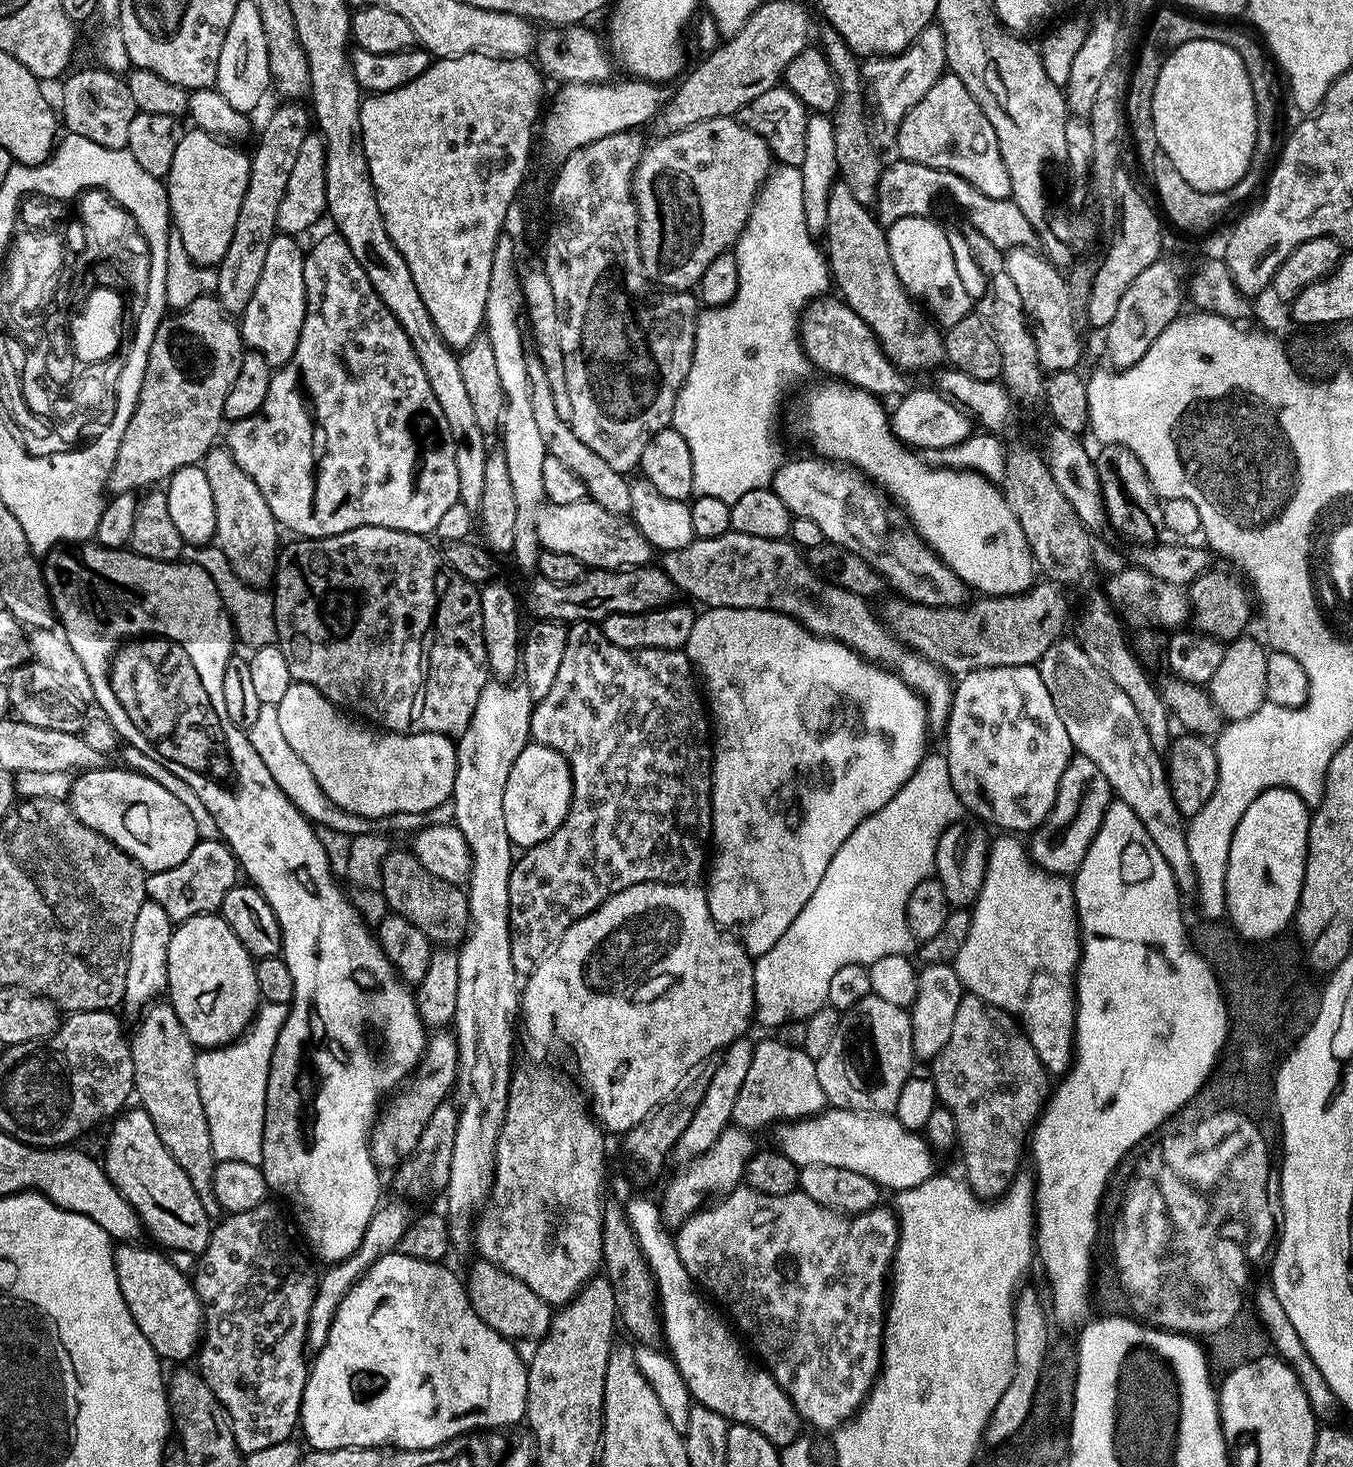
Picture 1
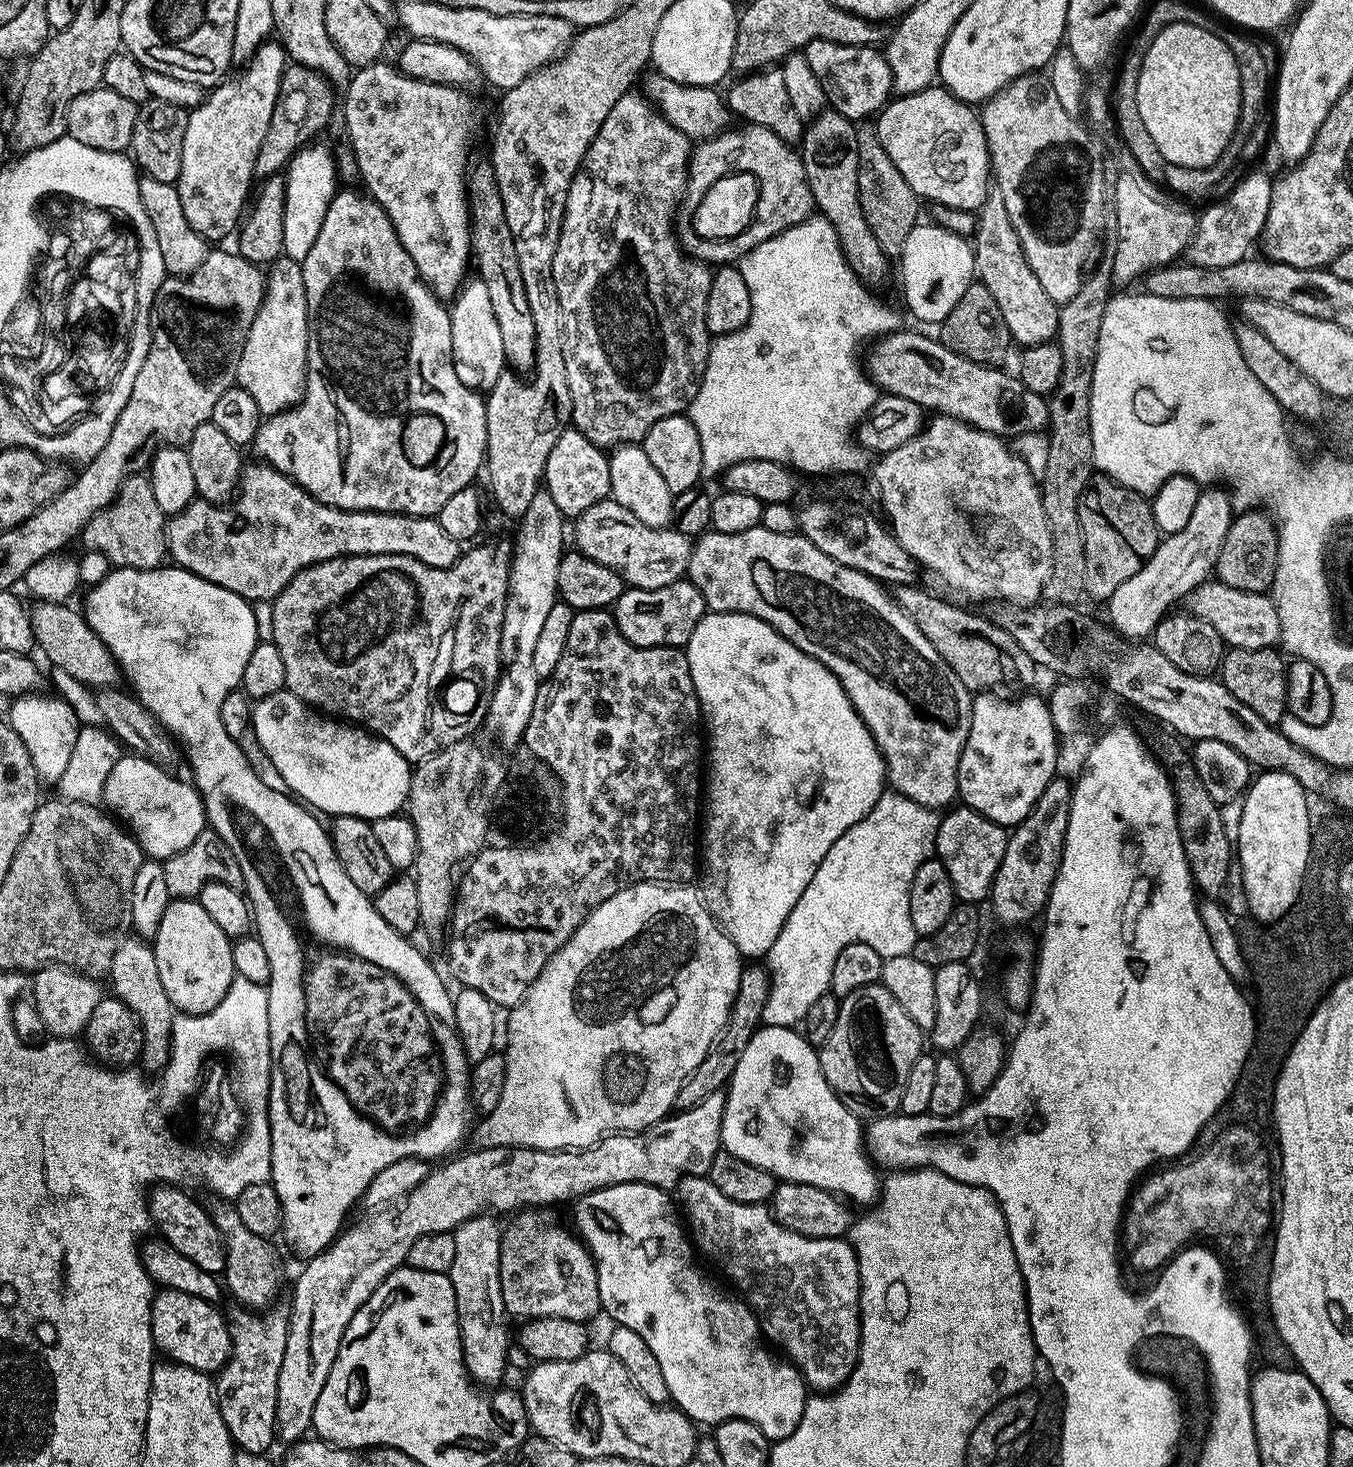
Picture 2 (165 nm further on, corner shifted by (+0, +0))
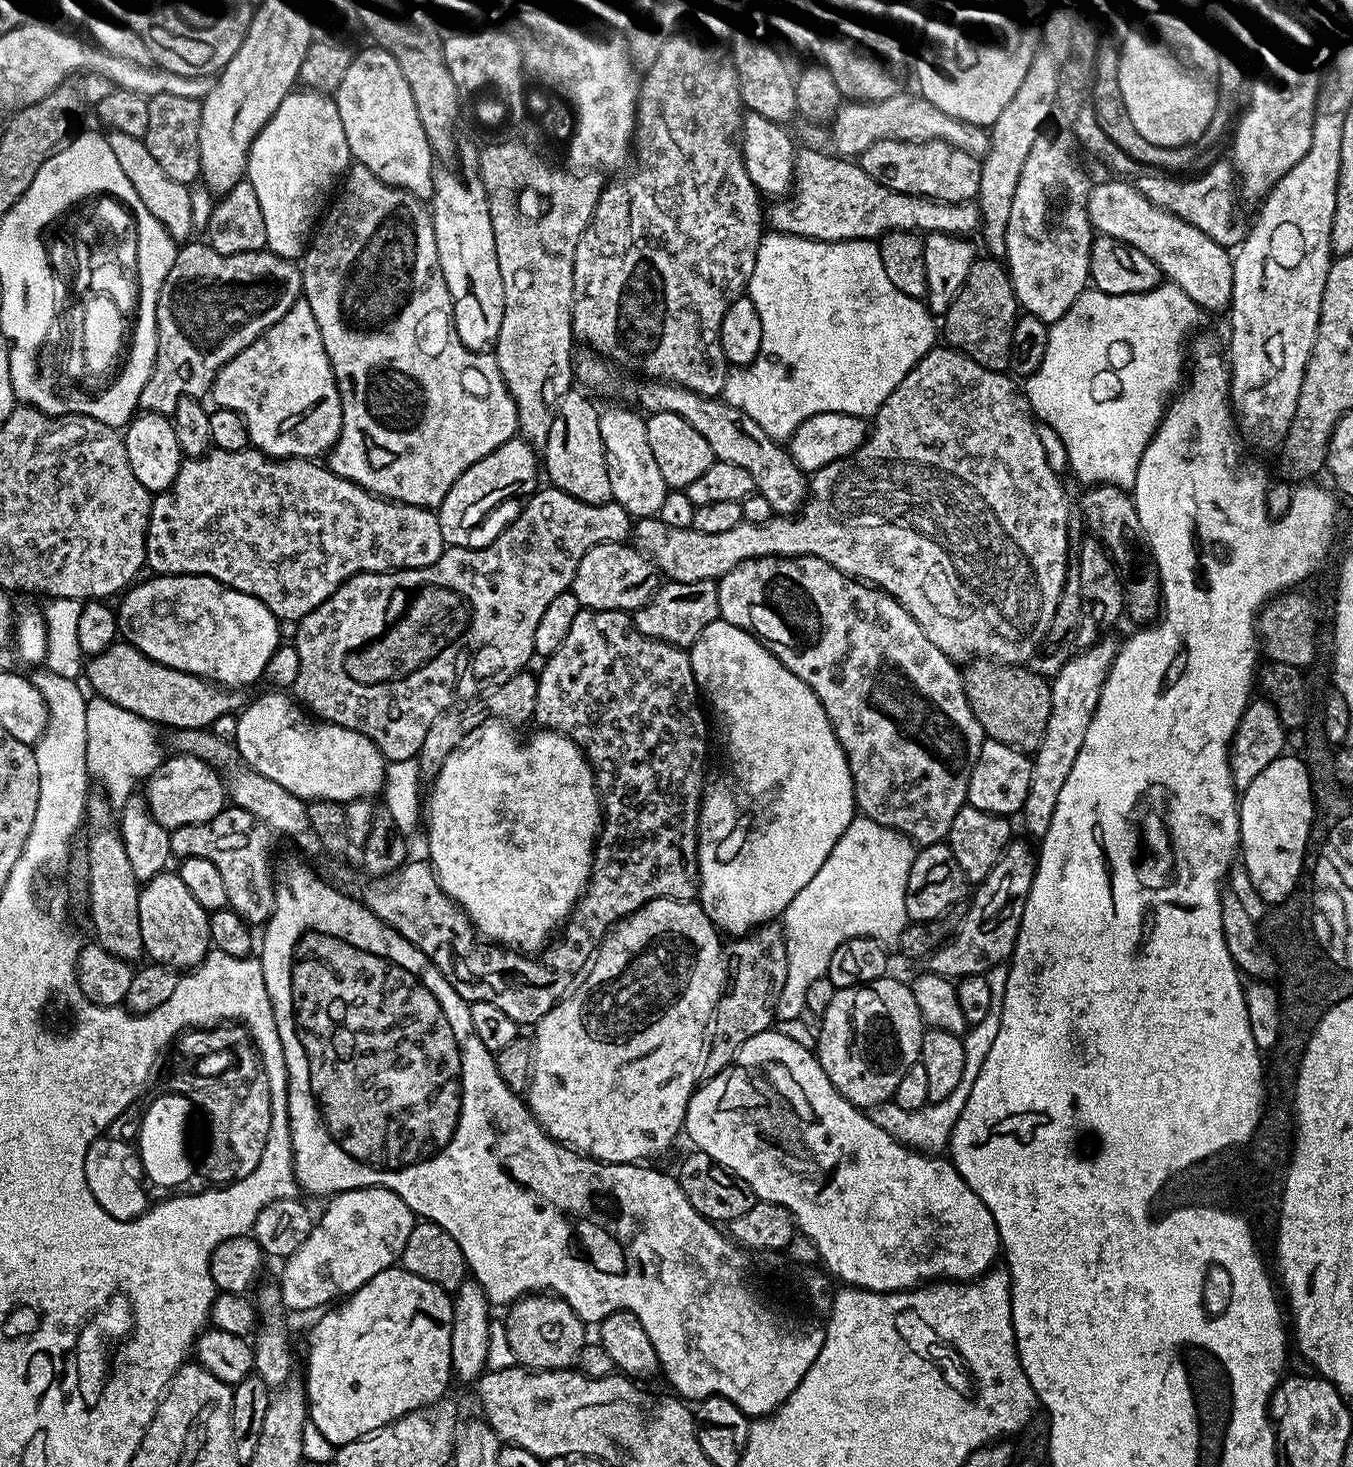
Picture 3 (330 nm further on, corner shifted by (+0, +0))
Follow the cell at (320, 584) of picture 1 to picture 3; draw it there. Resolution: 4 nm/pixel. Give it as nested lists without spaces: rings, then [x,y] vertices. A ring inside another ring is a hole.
[[[551,486],[543,488],[531,493],[523,501],[524,509],[485,548],[448,546],[438,558],[438,562],[425,568],[397,568],[394,572],[360,572],[357,576],[351,576],[342,586],[338,586],[338,590],[334,590],[334,594],[330,594],[330,598],[326,598],[322,606],[306,614],[297,623],[294,641],[298,654],[298,678],[294,685],[295,699],[319,719],[350,730],[358,730],[358,734],[366,734],[366,738],[370,738],[370,742],[378,746],[385,761],[391,762],[419,757],[422,741],[426,739],[426,730],[434,726],[434,722],[442,713],[455,709],[461,702],[475,697],[485,687],[483,684],[487,680],[492,680],[491,682],[508,680],[518,675],[521,670],[527,669],[528,659],[533,659],[534,656],[534,630],[542,619],[542,613],[546,611],[546,606],[550,606],[550,602],[554,602],[554,598],[558,598],[558,594],[571,589],[574,574],[578,574],[578,562],[582,561],[582,556],[591,547],[598,546],[600,543],[627,541],[634,527],[634,517],[618,503],[591,504],[582,502],[557,488]]]

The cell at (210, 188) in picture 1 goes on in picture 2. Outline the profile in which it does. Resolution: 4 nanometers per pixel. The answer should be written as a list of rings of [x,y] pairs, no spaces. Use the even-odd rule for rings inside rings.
[[[265,42],[236,77],[217,84],[202,104],[189,111],[186,138],[182,138],[182,174],[178,174],[175,185],[190,226],[204,240],[215,242],[226,239],[231,232],[233,235],[245,215],[253,191],[258,150],[278,102],[285,67],[283,44]]]

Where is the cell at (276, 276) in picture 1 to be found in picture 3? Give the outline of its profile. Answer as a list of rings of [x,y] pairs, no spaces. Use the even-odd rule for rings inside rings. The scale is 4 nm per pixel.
[[[303,298],[294,302],[286,314],[274,326],[270,326],[246,350],[242,350],[216,375],[210,393],[211,403],[217,408],[234,410],[246,422],[248,443],[256,451],[273,458],[320,458],[336,445],[342,430],[342,398],[326,354],[322,346],[322,330],[314,319],[310,302]]]

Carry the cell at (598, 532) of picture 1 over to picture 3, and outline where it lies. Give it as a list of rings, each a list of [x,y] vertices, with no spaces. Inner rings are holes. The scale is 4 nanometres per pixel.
[[[937,346],[931,348],[926,355],[923,356],[918,363],[910,370],[910,374],[906,374],[906,378],[902,378],[902,382],[898,382],[898,386],[894,390],[894,394],[890,394],[890,398],[886,398],[886,402],[882,402],[882,406],[877,410],[875,416],[870,420],[870,431],[864,444],[858,450],[854,450],[854,454],[850,454],[846,458],[842,458],[838,462],[830,462],[830,466],[822,466],[818,471],[811,473],[810,476],[810,495],[805,499],[799,512],[791,516],[773,515],[771,520],[762,522],[761,524],[742,523],[734,526],[734,530],[726,530],[722,534],[702,534],[695,532],[692,528],[675,528],[674,526],[666,526],[666,522],[662,522],[658,518],[640,518],[635,521],[631,539],[634,541],[635,547],[646,555],[649,560],[655,562],[657,568],[669,581],[677,580],[678,582],[698,582],[699,580],[715,580],[719,581],[730,570],[734,570],[734,566],[738,566],[747,560],[754,558],[762,558],[763,556],[813,556],[814,558],[822,558],[822,562],[826,562],[830,566],[837,568],[842,574],[851,576],[853,580],[859,580],[863,583],[870,584],[874,588],[880,589],[882,592],[889,592],[900,605],[907,610],[910,618],[914,618],[914,622],[918,622],[918,626],[922,626],[922,634],[926,634],[926,638],[930,638],[930,642],[934,642],[934,646],[938,646],[938,650],[942,650],[954,662],[971,661],[973,658],[983,658],[986,660],[995,660],[999,663],[1009,666],[1024,666],[1031,661],[1034,653],[1040,648],[1040,643],[1046,638],[1046,634],[1050,630],[1050,622],[1054,622],[1054,610],[1058,610],[1058,598],[1062,598],[1062,590],[1064,583],[1070,571],[1070,556],[1068,560],[1068,496],[1064,493],[1064,484],[1059,480],[1061,478],[1058,472],[1052,468],[1047,460],[1046,452],[1043,450],[1042,439],[1039,437],[1037,428],[1038,421],[1032,415],[1032,407],[1027,396],[1018,387],[1017,381],[1011,375],[995,372],[994,370],[986,370],[982,366],[978,366],[978,362],[974,362],[968,356],[963,356],[961,352],[955,348],[947,346]]]

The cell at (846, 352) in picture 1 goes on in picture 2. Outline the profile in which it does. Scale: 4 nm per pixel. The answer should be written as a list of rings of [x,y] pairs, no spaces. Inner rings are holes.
[[[897,330],[881,336],[871,345],[872,353],[866,356],[866,371],[869,380],[876,385],[881,393],[897,396],[898,398],[910,398],[910,402],[918,402],[921,408],[932,414],[949,416],[960,420],[964,424],[974,426],[983,432],[989,432],[995,436],[1005,438],[1024,438],[1028,432],[1039,432],[1048,426],[1048,402],[1047,399],[1034,390],[1027,388],[1020,381],[1019,375],[1003,372],[1000,366],[989,366],[970,362],[958,354],[950,351],[939,339],[923,336],[920,332],[904,332]]]

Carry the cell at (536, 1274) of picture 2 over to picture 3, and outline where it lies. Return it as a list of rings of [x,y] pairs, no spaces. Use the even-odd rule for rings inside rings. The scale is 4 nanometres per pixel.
[[[529,1294],[521,1296],[507,1312],[508,1317],[503,1317],[502,1323],[519,1367],[533,1372],[558,1372],[577,1363],[586,1343],[586,1325],[564,1299],[551,1294]]]

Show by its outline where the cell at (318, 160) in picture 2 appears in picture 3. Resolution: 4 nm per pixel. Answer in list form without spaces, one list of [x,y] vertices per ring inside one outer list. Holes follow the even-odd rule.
[[[315,90],[289,92],[248,152],[246,178],[258,194],[258,206],[262,206],[267,251],[293,262],[303,257],[338,181],[352,163],[335,99]]]

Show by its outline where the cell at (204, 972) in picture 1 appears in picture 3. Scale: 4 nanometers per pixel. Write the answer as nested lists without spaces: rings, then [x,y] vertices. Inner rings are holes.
[[[165,870],[153,880],[147,881],[141,887],[138,898],[138,923],[142,925],[142,942],[147,959],[177,970],[191,970],[201,964],[210,951],[208,917],[209,913],[202,906],[198,906],[198,902],[194,902],[194,894],[186,890],[182,878],[175,871]]]

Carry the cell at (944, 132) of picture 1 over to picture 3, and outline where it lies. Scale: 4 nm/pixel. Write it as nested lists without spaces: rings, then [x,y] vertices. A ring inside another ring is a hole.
[[[883,140],[874,142],[858,158],[859,166],[882,186],[911,196],[927,196],[945,204],[975,201],[980,185],[981,161],[941,140]]]

